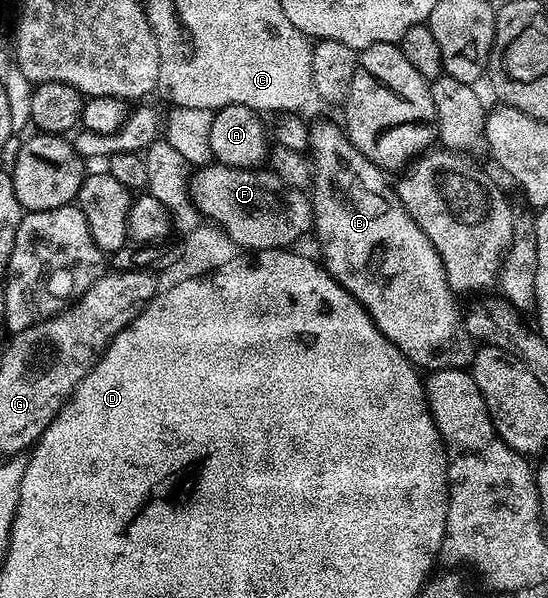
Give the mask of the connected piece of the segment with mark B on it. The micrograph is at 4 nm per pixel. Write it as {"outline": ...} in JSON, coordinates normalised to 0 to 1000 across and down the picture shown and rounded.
{"outline":[[[599,201],[564,209],[560,253],[569,293],[569,385],[575,393],[580,390],[586,443],[662,512],[686,548],[693,548],[699,562],[723,575],[757,614],[777,622],[850,619],[865,599],[869,574],[850,552],[845,520],[836,520],[836,505],[828,500],[834,498],[832,488],[818,475],[814,450],[788,401],[781,401],[765,376],[745,361],[703,286],[642,242],[619,206]]]}

